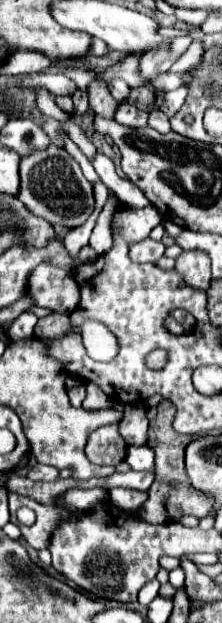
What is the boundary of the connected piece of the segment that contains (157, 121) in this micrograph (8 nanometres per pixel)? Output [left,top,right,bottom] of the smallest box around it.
[148,110,170,134]

